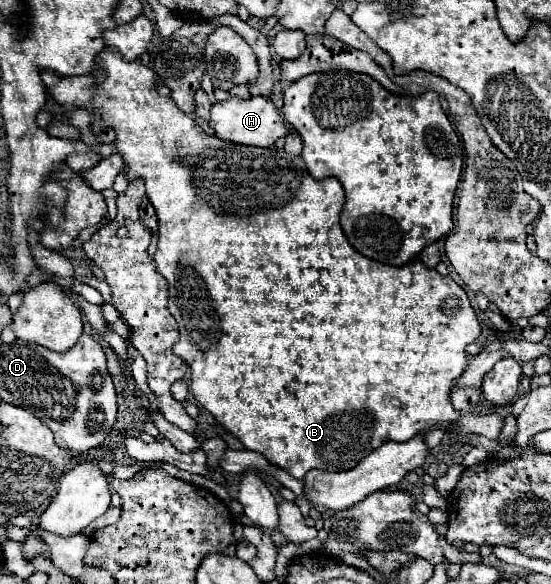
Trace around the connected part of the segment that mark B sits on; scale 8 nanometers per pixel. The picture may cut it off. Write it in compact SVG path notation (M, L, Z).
M105 46L105 48L101 50L101 54L97 56L97 70L105 72L105 80L103 80L103 82L97 82L97 76L95 76L95 74L93 74L93 76L91 76L91 74L87 74L87 76L59 76L59 74L55 74L53 70L41 70L41 80L45 82L45 86L47 86L49 94L51 94L51 98L55 98L55 102L57 102L57 104L61 104L61 106L65 106L65 108L85 108L85 110L89 110L89 112L93 114L93 122L91 122L93 134L101 134L101 132L105 132L107 128L113 128L113 130L115 130L115 134L117 134L117 138L115 138L115 142L113 142L113 150L115 150L117 154L121 154L121 156L123 156L123 160L125 160L125 168L123 168L123 172L127 174L129 182L139 180L139 178L145 182L147 198L151 200L151 204L153 204L153 208L155 208L155 214L157 214L157 220L159 220L159 232L157 232L159 242L157 242L157 252L155 252L153 260L155 260L155 268L157 268L157 272L159 272L159 274L167 280L167 284L169 284L169 312L171 312L171 314L173 314L173 318L177 320L177 324L179 324L179 334L181 334L179 342L175 344L175 352L177 352L177 356L181 356L183 360L189 360L189 368L191 368L191 394L193 394L193 398L195 398L195 400L197 400L197 402L199 402L207 412L211 412L211 414L213 414L213 418L215 418L223 428L227 428L231 434L235 434L235 436L243 442L243 446L245 446L247 450L253 450L253 452L263 454L263 456L267 458L267 462L269 462L269 464L275 464L277 468L283 468L285 472L289 472L289 474L291 474L291 476L295 476L295 478L305 476L305 474L307 474L309 470L313 470L313 468L327 470L327 472L343 472L343 470L351 470L351 468L355 468L355 466L357 466L357 464L359 464L367 454L371 454L375 448L379 448L379 446L381 446L383 442L387 442L387 440L409 440L409 438L413 438L415 434L419 434L419 432L425 432L425 430L433 428L435 424L451 422L451 424L455 425L458 430L459 441L444 455L444 461L448 463L447 474L445 474L443 478L437 478L437 492L439 492L443 498L447 498L447 496L449 496L449 492L451 492L451 488L455 486L455 482L459 480L459 476L461 476L461 472L463 472L463 468L461 468L459 464L453 463L453 456L457 445L462 443L463 437L470 433L481 435L491 440L496 440L499 432L501 432L504 420L497 413L488 415L468 413L468 415L464 416L457 413L450 402L450 392L453 386L453 380L459 378L459 376L461 376L461 372L467 368L465 346L467 346L467 344L471 344L471 342L475 342L475 340L481 336L481 324L479 324L479 320L477 320L475 310L471 308L471 302L469 302L469 298L467 298L467 294L465 294L463 286L459 286L453 278L449 278L449 276L441 276L437 270L427 268L421 260L413 260L409 266L405 264L405 266L401 266L401 268L393 268L393 266L377 264L375 260L369 260L369 258L361 256L353 246L349 246L349 242L345 240L345 234L343 234L343 230L341 230L341 226L339 226L339 214L341 214L341 208L343 208L345 203L345 193L343 186L341 186L341 182L337 182L335 178L325 178L323 182L321 182L321 180L315 180L313 176L309 176L309 174L307 174L307 168L305 168L303 158L301 158L301 156L289 156L285 150L275 150L275 148L267 148L267 150L265 150L265 148L249 148L249 146L239 146L239 144L223 144L223 140L217 140L217 136L207 136L207 134L197 126L197 122L195 122L189 114L185 114L185 112L177 110L175 102L173 102L169 96L159 96L159 94L155 92L155 88L157 88L157 86L155 86L155 82L157 82L157 74L155 74L149 66L143 66L143 64L139 64L139 62L125 62L119 50Z

